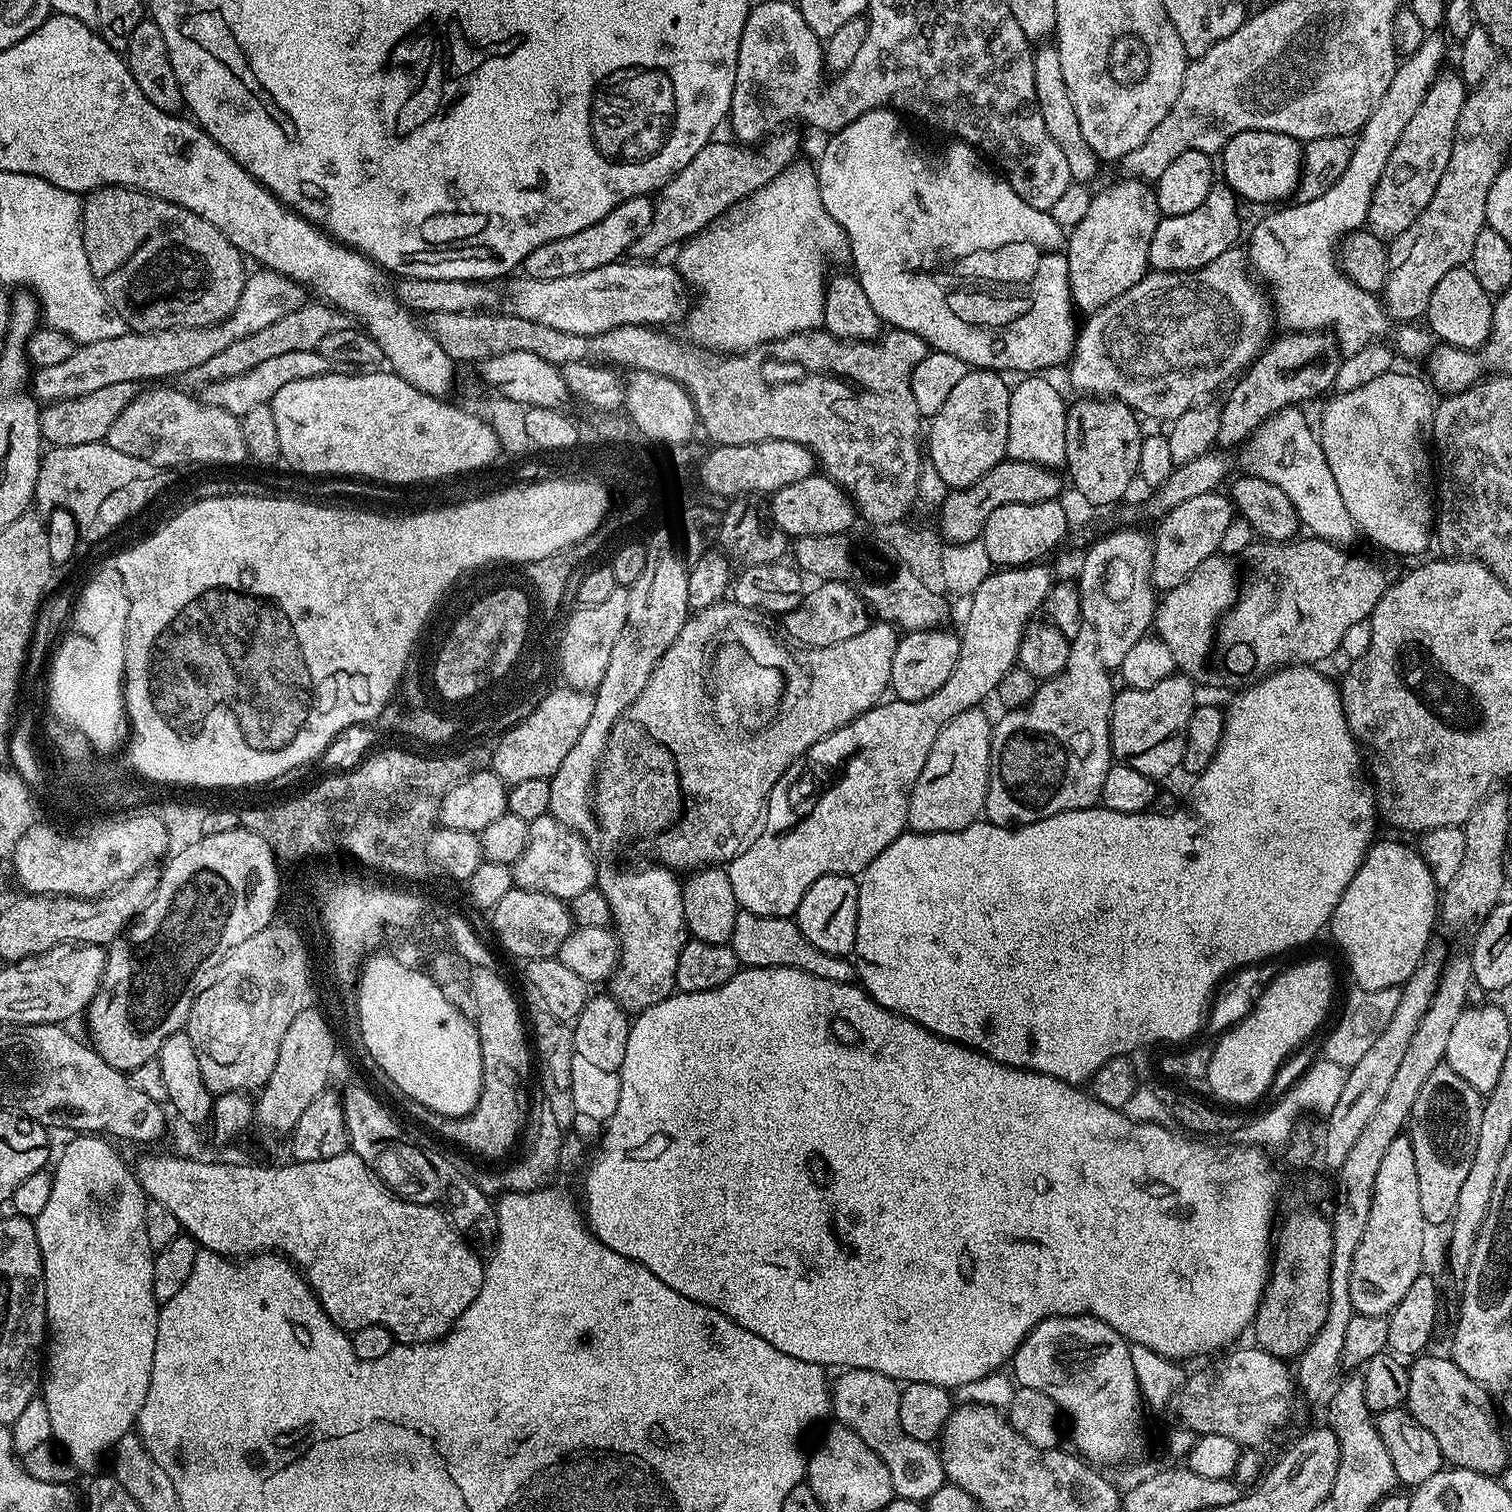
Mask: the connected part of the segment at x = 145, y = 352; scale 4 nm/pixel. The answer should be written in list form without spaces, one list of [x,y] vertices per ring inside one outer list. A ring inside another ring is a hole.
[[[256,270],[244,281],[242,298],[238,306],[220,324],[208,328],[171,328],[161,332],[125,331],[118,338],[106,338],[102,342],[81,344],[62,362],[54,366],[35,369],[30,380],[31,395],[40,402],[69,400],[82,394],[94,394],[102,386],[114,386],[114,382],[164,382],[167,376],[183,377],[186,370],[202,366],[202,362],[214,358],[214,354],[226,350],[238,338],[247,338],[258,330],[278,322],[282,314],[298,310],[306,302],[306,289],[296,280],[286,278],[277,272]]]

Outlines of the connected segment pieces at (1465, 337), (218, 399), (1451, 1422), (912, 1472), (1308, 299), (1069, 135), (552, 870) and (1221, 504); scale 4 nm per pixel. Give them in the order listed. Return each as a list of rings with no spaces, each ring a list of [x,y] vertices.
[[[1471,267],[1455,268],[1442,277],[1438,286],[1434,286],[1434,294],[1430,294],[1426,327],[1437,341],[1455,348],[1478,350],[1492,334],[1493,303],[1490,293],[1482,290],[1478,278],[1474,278]]]
[[[294,350],[290,354],[278,354],[278,358],[270,358],[254,366],[254,370],[246,370],[246,374],[241,376],[205,384],[202,389],[202,400],[205,404],[218,406],[230,414],[241,417],[254,410],[254,406],[271,404],[274,394],[278,394],[282,386],[287,386],[290,382],[298,382],[302,378],[324,376],[329,370],[330,365],[326,362],[326,358],[322,358],[319,350]]]
[[[1428,1355],[1415,1357],[1408,1368],[1408,1413],[1422,1422],[1434,1438],[1438,1438],[1438,1446],[1449,1465],[1474,1470],[1483,1476],[1499,1477],[1509,1460],[1504,1440],[1500,1437],[1500,1424],[1496,1421],[1492,1397],[1479,1384],[1466,1378],[1466,1374],[1462,1374],[1447,1355]]]
[[[850,1368],[839,1373],[837,1380],[830,1384],[832,1394],[832,1412],[843,1427],[854,1430],[878,1458],[890,1470],[892,1491],[901,1500],[919,1500],[926,1502],[934,1490],[946,1483],[944,1467],[940,1461],[940,1453],[932,1444],[918,1442],[918,1438],[910,1438],[906,1430],[902,1430],[902,1418],[898,1418],[898,1402],[900,1388],[897,1381],[886,1374],[878,1374],[874,1370]]]
[[[1440,34],[1425,35],[1422,46],[1418,46],[1418,50],[1414,50],[1414,54],[1403,57],[1403,59],[1397,63],[1394,78],[1390,78],[1390,86],[1386,89],[1386,94],[1382,94],[1382,102],[1378,102],[1378,106],[1374,106],[1374,114],[1370,114],[1370,118],[1362,125],[1358,135],[1355,137],[1352,145],[1352,153],[1350,154],[1350,166],[1346,166],[1342,178],[1338,178],[1338,182],[1334,186],[1330,186],[1330,190],[1326,190],[1326,194],[1322,194],[1322,198],[1314,198],[1314,202],[1302,202],[1301,204],[1292,202],[1287,206],[1279,207],[1282,209],[1272,213],[1270,216],[1264,217],[1252,228],[1252,245],[1247,245],[1246,255],[1249,261],[1254,265],[1255,275],[1259,277],[1269,289],[1271,289],[1270,287],[1273,288],[1273,292],[1270,292],[1270,298],[1274,303],[1275,323],[1279,325],[1279,327],[1281,324],[1281,326],[1284,327],[1281,329],[1287,330],[1288,332],[1323,332],[1325,330],[1331,330],[1335,335],[1337,344],[1340,346],[1341,357],[1358,354],[1366,345],[1379,341],[1381,337],[1383,337],[1380,335],[1387,330],[1388,324],[1390,325],[1390,317],[1388,313],[1384,311],[1383,303],[1381,303],[1373,293],[1362,290],[1362,286],[1354,286],[1352,279],[1340,269],[1338,263],[1338,245],[1348,233],[1361,231],[1361,229],[1367,225],[1370,198],[1374,198],[1374,186],[1378,186],[1378,178],[1382,178],[1382,170],[1386,170],[1386,162],[1390,158],[1390,154],[1394,154],[1394,146],[1398,146],[1398,138],[1402,138],[1402,130],[1406,130],[1410,118],[1414,118],[1414,114],[1418,114],[1418,106],[1422,106],[1422,98],[1426,98],[1426,90],[1430,90],[1432,83],[1441,75],[1442,67],[1440,68],[1440,63],[1444,60],[1445,40],[1445,37],[1443,35],[1441,36],[1442,37],[1440,37]]]
[[[1044,42],[1039,47],[1033,51],[1032,57],[1034,58],[1034,94],[1038,94],[1042,122],[1046,122],[1050,138],[1058,142],[1062,154],[1066,157],[1073,181],[1077,184],[1088,184],[1095,178],[1096,171],[1102,168],[1102,162],[1096,157],[1094,150],[1090,150],[1086,138],[1082,138],[1082,130],[1078,128],[1078,114],[1074,114],[1074,102],[1070,102],[1070,94],[1066,90],[1066,77],[1062,75],[1062,58],[1055,43]]]
[[[552,815],[534,818],[528,825],[526,850],[522,850],[522,854],[515,864],[511,865],[515,887],[550,894],[554,898],[565,902],[571,902],[574,898],[578,898],[578,894],[582,894],[582,890],[590,890],[596,882],[597,861],[592,860],[592,852],[588,849],[587,843],[589,844],[589,841],[575,828],[568,827]]]
[[[1219,491],[1202,494],[1198,498],[1189,498],[1182,506],[1174,506],[1174,510],[1165,512],[1160,524],[1154,531],[1152,553],[1152,582],[1157,589],[1167,590],[1182,586],[1206,562],[1206,558],[1220,552],[1222,534],[1234,517],[1234,505],[1227,495],[1220,496]]]

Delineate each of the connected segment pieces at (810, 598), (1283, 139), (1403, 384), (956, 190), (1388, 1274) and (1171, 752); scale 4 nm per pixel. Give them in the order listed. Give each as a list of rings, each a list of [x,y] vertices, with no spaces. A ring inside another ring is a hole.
[[[826,580],[815,585],[817,588],[805,591],[804,601],[794,610],[783,613],[784,628],[797,640],[797,645],[807,648],[826,648],[838,642],[846,642],[870,623],[870,609],[864,602],[863,595],[856,592],[848,582]]]
[[[1250,130],[1234,134],[1225,142],[1218,156],[1218,168],[1219,171],[1220,168],[1224,171],[1223,183],[1227,184],[1241,201],[1253,200],[1256,204],[1272,204],[1275,200],[1287,201],[1295,193],[1300,181],[1301,159],[1301,141],[1281,132]]]
[[[1393,370],[1374,378],[1374,382],[1366,382],[1366,386],[1358,386],[1358,390],[1336,392],[1333,400],[1325,406],[1324,413],[1320,416],[1320,428],[1318,424],[1320,445],[1326,454],[1330,474],[1334,474],[1334,482],[1338,482],[1338,494],[1342,494],[1342,502],[1346,502],[1346,510],[1350,510],[1350,518],[1355,522],[1357,529],[1363,535],[1365,532],[1378,547],[1385,548],[1388,552],[1397,552],[1400,556],[1421,555],[1420,557],[1423,557],[1425,555],[1423,552],[1428,548],[1428,540],[1430,544],[1430,537],[1434,532],[1434,456],[1430,451],[1434,399],[1432,400],[1433,393],[1429,385],[1423,379],[1421,380],[1408,372]]]
[[[875,108],[866,114],[862,114],[862,118],[858,118],[854,122],[850,122],[850,126],[846,126],[842,130],[831,133],[827,137],[828,145],[824,148],[824,153],[820,156],[820,164],[815,165],[816,181],[818,182],[818,190],[822,198],[822,206],[826,206],[826,210],[830,214],[830,218],[834,218],[834,222],[838,222],[844,228],[847,247],[852,248],[852,264],[856,281],[862,286],[862,290],[866,290],[866,298],[870,298],[870,306],[874,306],[874,310],[880,315],[881,321],[885,325],[893,328],[901,328],[907,332],[918,334],[918,338],[922,338],[928,343],[929,349],[945,352],[946,354],[954,354],[954,358],[962,358],[962,362],[967,364],[969,369],[975,370],[978,368],[987,368],[993,372],[1001,374],[1009,374],[1008,372],[1020,372],[1016,374],[1036,374],[1041,370],[1048,370],[1044,368],[1052,368],[1055,364],[1061,366],[1067,365],[1072,359],[1072,351],[1076,349],[1076,338],[1078,335],[1078,320],[1076,324],[1077,313],[1074,311],[1072,303],[1072,291],[1070,290],[1070,278],[1068,277],[1068,258],[1064,251],[1066,248],[1066,232],[1058,226],[1058,222],[1054,222],[1051,211],[1043,212],[1034,206],[1030,206],[1022,198],[1018,198],[1018,194],[1008,184],[1007,180],[1001,178],[999,175],[991,176],[984,168],[979,168],[982,156],[977,149],[970,147],[963,142],[952,142],[949,148],[944,148],[940,152],[940,156],[931,156],[928,152],[923,152],[920,148],[915,148],[912,145],[912,136],[904,129],[905,121],[902,119],[901,113],[893,112],[890,108]]]
[[[1401,1134],[1390,1142],[1378,1179],[1374,1182],[1374,1198],[1366,1234],[1354,1253],[1350,1268],[1350,1302],[1353,1313],[1361,1316],[1387,1316],[1402,1302],[1406,1290],[1425,1271],[1424,1215],[1418,1202],[1418,1166],[1414,1166],[1414,1146],[1411,1135]]]
[[[1173,674],[1158,682],[1158,686],[1150,686],[1146,690],[1127,686],[1121,689],[1112,698],[1112,755],[1117,761],[1126,762],[1138,770],[1138,774],[1146,774],[1149,780],[1160,782],[1163,776],[1170,775],[1184,763],[1186,734],[1198,706],[1197,685],[1186,675]]]

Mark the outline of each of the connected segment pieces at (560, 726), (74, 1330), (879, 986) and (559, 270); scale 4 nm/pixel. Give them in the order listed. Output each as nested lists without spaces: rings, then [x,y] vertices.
[[[556,692],[556,696],[548,696],[543,700],[540,712],[528,720],[528,724],[519,723],[516,732],[507,735],[499,755],[494,763],[500,764],[500,772],[506,773],[505,785],[511,786],[518,782],[526,782],[529,778],[548,780],[555,774],[558,766],[574,742],[578,742],[578,734],[582,734],[586,722],[590,722],[590,714],[594,710],[593,696],[576,696],[576,692]]]
[[[76,1134],[71,1137],[73,1140],[65,1146],[60,1152],[60,1157],[55,1157],[54,1167],[51,1169],[52,1185],[50,1186],[50,1198],[46,1201],[46,1206],[42,1206],[42,1214],[38,1214],[34,1218],[36,1233],[38,1234],[38,1246],[42,1250],[42,1266],[44,1267],[44,1285],[46,1286],[46,1314],[48,1322],[46,1325],[46,1375],[42,1380],[42,1399],[46,1402],[46,1410],[50,1414],[50,1426],[52,1427],[52,1440],[62,1449],[65,1456],[71,1460],[73,1466],[81,1473],[91,1473],[96,1463],[100,1460],[100,1455],[111,1453],[115,1449],[116,1444],[123,1436],[129,1435],[136,1428],[136,1417],[139,1416],[142,1410],[142,1402],[146,1402],[146,1394],[150,1390],[150,1382],[152,1381],[152,1363],[154,1362],[154,1342],[158,1342],[158,1318],[160,1310],[154,1298],[154,1290],[151,1288],[152,1280],[152,1261],[154,1253],[150,1246],[150,1238],[146,1238],[146,1206],[149,1201],[144,1195],[144,1189],[141,1188],[139,1179],[128,1164],[111,1148],[113,1145],[109,1143],[103,1135],[100,1134]]]
[[[1293,664],[1287,668],[1278,668],[1275,672],[1265,676],[1263,680],[1258,680],[1254,684],[1249,684],[1247,688],[1237,691],[1233,695],[1236,697],[1233,698],[1232,705],[1226,708],[1222,742],[1210,762],[1210,766],[1206,766],[1206,770],[1199,773],[1197,780],[1200,781],[1197,782],[1196,789],[1192,792],[1192,801],[1185,808],[1184,805],[1177,807],[1170,816],[1164,816],[1162,812],[1155,810],[1122,814],[1103,806],[1093,806],[1091,808],[1075,808],[1069,812],[1059,812],[1050,818],[1039,820],[1033,824],[1025,824],[1019,828],[999,828],[997,824],[977,822],[971,824],[969,828],[963,828],[957,832],[905,831],[904,835],[898,837],[894,842],[890,842],[890,846],[886,846],[886,850],[882,850],[882,854],[878,854],[878,858],[874,858],[874,862],[870,862],[870,866],[866,866],[858,876],[860,885],[858,890],[858,930],[856,931],[854,956],[858,961],[858,980],[864,991],[874,998],[874,1002],[878,1002],[878,1006],[891,1012],[899,1012],[907,1020],[921,1024],[926,1030],[942,1037],[943,1040],[952,1040],[955,1044],[965,1044],[967,1048],[986,1054],[1003,1064],[1009,1064],[1011,1068],[1027,1068],[1030,1072],[1041,1072],[1067,1084],[1077,1086],[1087,1085],[1092,1076],[1107,1060],[1128,1056],[1132,1054],[1135,1048],[1140,1048],[1143,1044],[1156,1044],[1159,1040],[1165,1040],[1168,1044],[1174,1043],[1175,1040],[1191,1041],[1193,1039],[1191,1036],[1205,1023],[1210,1001],[1213,999],[1218,985],[1225,977],[1245,965],[1259,965],[1261,962],[1272,958],[1268,956],[1274,955],[1275,952],[1288,952],[1291,948],[1298,947],[1299,944],[1308,944],[1323,928],[1325,931],[1329,927],[1332,911],[1338,906],[1346,886],[1350,886],[1354,874],[1360,869],[1360,863],[1364,861],[1364,855],[1367,854],[1373,843],[1372,831],[1376,828],[1376,820],[1378,824],[1374,788],[1366,775],[1360,750],[1356,747],[1356,739],[1352,737],[1352,731],[1348,728],[1348,723],[1344,717],[1344,703],[1340,700],[1337,681],[1327,680],[1319,672],[1320,670],[1316,666]]]
[[[648,196],[630,198],[622,202],[602,222],[594,222],[594,226],[586,226],[586,230],[578,230],[578,234],[570,234],[566,238],[558,238],[554,242],[546,242],[546,246],[538,246],[538,250],[530,250],[522,265],[522,272],[527,279],[538,278],[570,278],[570,274],[586,274],[586,270],[598,270],[598,266],[617,263],[623,252],[627,253],[642,234],[650,226],[654,218],[653,201]]]

